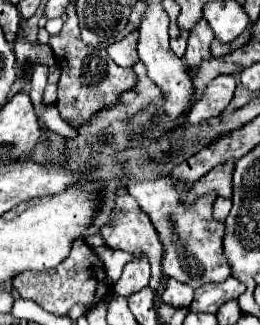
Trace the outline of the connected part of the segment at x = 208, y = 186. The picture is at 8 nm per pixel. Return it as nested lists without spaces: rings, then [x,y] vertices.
[[[226,160],[226,164],[218,164],[218,168],[212,168],[198,184],[194,184],[188,200],[194,200],[196,196],[202,196],[206,192],[216,190],[218,196],[232,198],[232,174],[234,174],[234,160]]]

